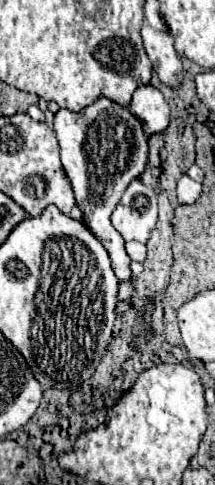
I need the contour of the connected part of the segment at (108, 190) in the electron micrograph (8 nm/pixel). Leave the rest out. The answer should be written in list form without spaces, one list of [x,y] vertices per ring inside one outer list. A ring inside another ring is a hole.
[[[107,97],[95,99],[91,105],[73,113],[69,109],[59,109],[55,113],[53,131],[59,139],[61,147],[61,163],[63,169],[73,185],[75,201],[83,211],[83,223],[95,233],[95,237],[103,243],[111,257],[113,271],[119,279],[119,305],[117,311],[123,313],[129,309],[127,299],[133,293],[131,287],[131,259],[125,253],[125,241],[111,225],[111,213],[115,211],[121,195],[125,193],[127,185],[141,177],[147,165],[147,135],[143,131],[141,121],[129,111],[129,107],[119,105]]]

